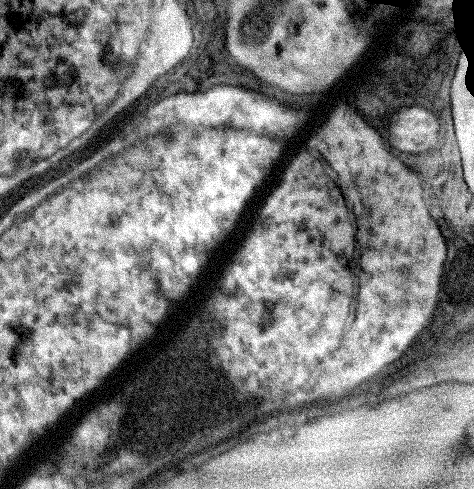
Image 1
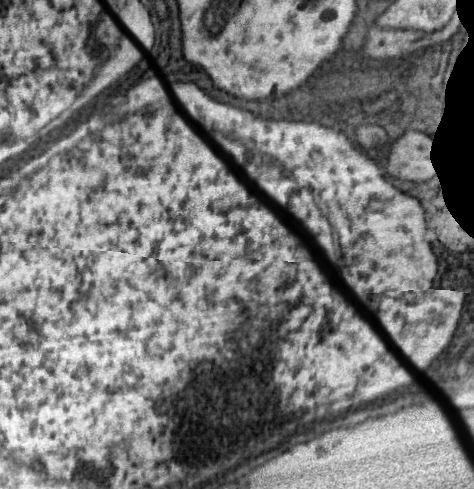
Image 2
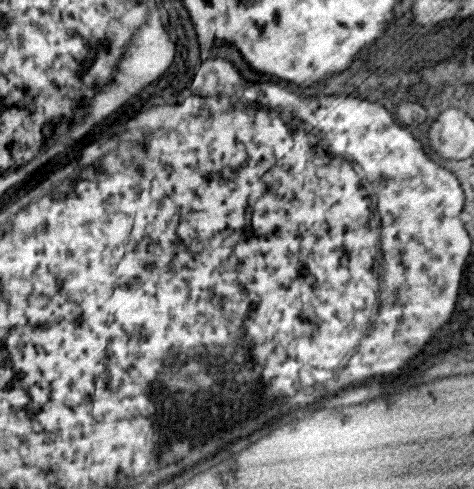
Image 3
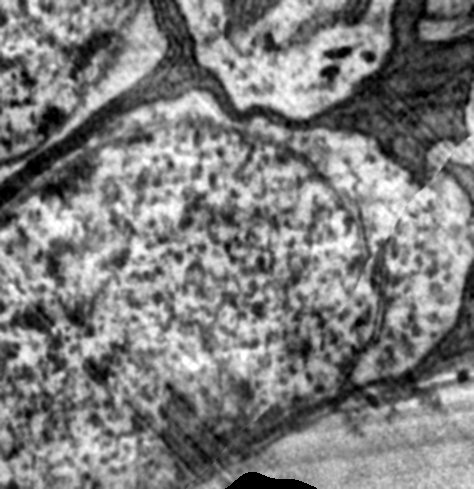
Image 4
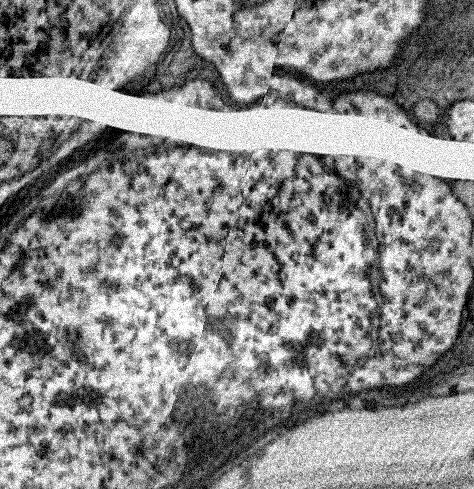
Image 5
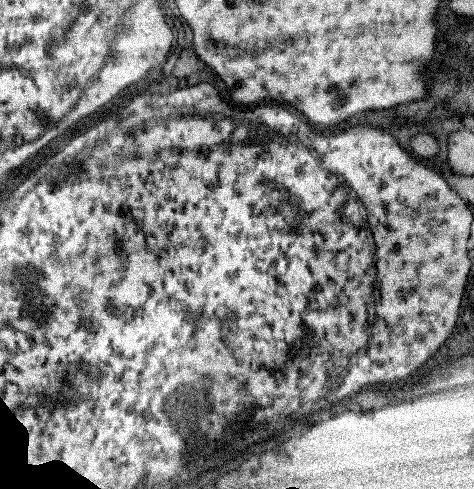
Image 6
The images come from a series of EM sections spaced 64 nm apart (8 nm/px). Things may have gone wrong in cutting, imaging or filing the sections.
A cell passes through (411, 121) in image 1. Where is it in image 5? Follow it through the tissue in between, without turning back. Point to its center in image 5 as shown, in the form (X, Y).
(467, 122)

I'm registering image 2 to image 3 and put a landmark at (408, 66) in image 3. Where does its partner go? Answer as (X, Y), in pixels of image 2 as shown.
(374, 92)

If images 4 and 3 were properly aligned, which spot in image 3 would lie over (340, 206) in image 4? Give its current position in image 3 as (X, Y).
(353, 178)

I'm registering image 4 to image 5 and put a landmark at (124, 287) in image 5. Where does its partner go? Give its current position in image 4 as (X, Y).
(124, 264)

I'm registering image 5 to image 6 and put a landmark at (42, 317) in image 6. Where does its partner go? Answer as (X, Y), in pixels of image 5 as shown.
(34, 350)

